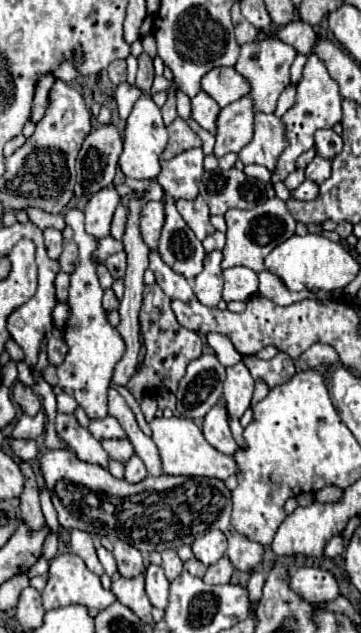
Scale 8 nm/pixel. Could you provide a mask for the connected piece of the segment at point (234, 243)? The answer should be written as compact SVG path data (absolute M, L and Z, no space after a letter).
M278 197L274 199L268 199L266 203L254 207L254 209L228 209L226 215L226 225L228 225L228 231L226 231L226 247L224 247L224 261L222 261L222 267L228 269L228 267L236 267L236 265L242 265L242 267L248 267L256 273L262 273L266 271L264 267L264 257L284 241L284 229L286 229L286 239L290 239L294 235L294 227L296 227L296 221L294 217L290 217L290 211L286 209L286 203L280 201Z

